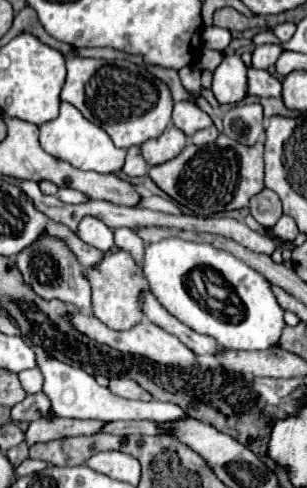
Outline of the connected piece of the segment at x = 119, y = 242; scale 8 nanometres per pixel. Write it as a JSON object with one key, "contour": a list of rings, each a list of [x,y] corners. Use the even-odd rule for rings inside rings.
{"contour":[[[126,227],[115,230],[115,246],[131,252],[133,258],[141,264],[145,254],[144,242],[133,230]]]}

